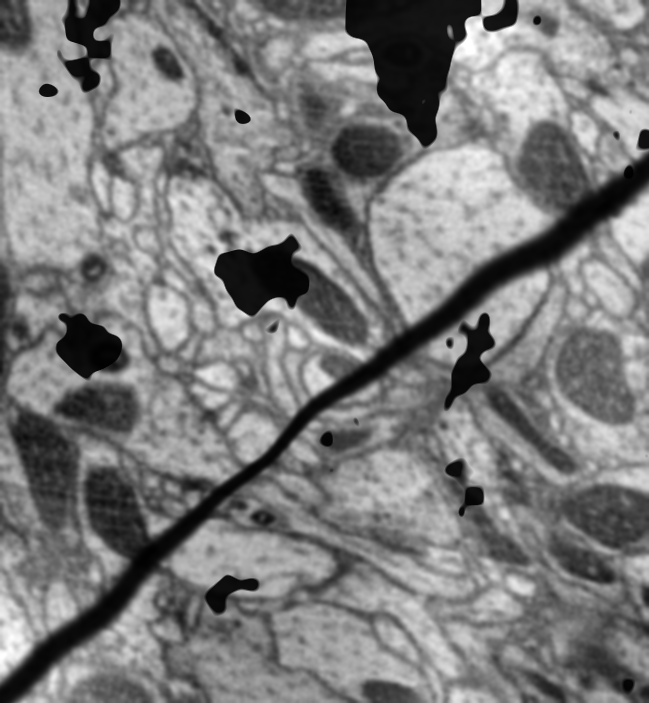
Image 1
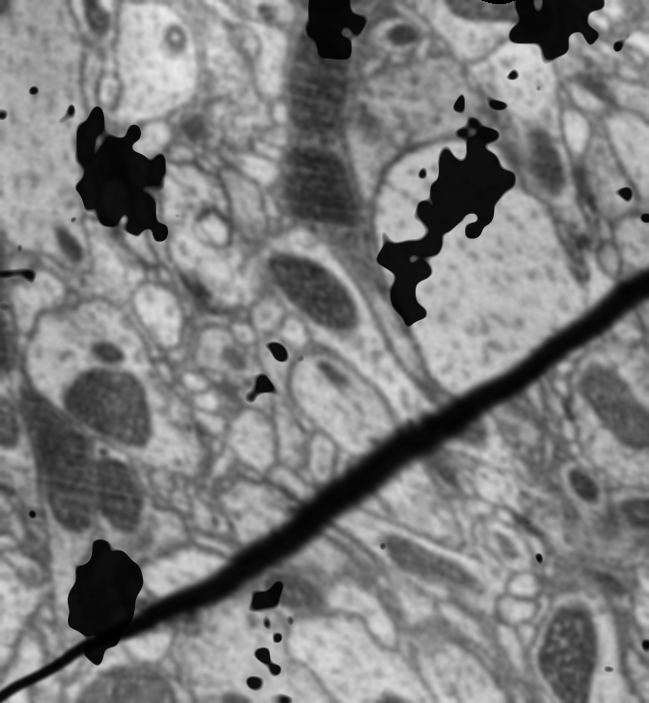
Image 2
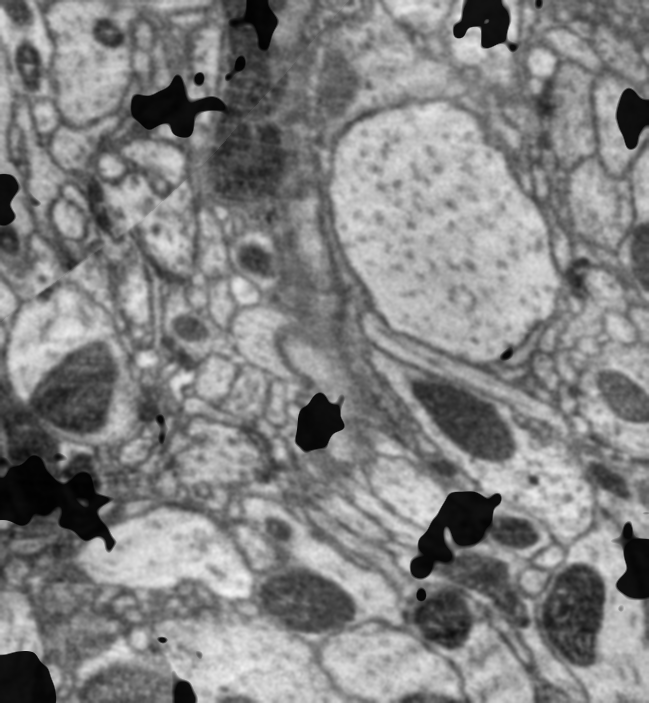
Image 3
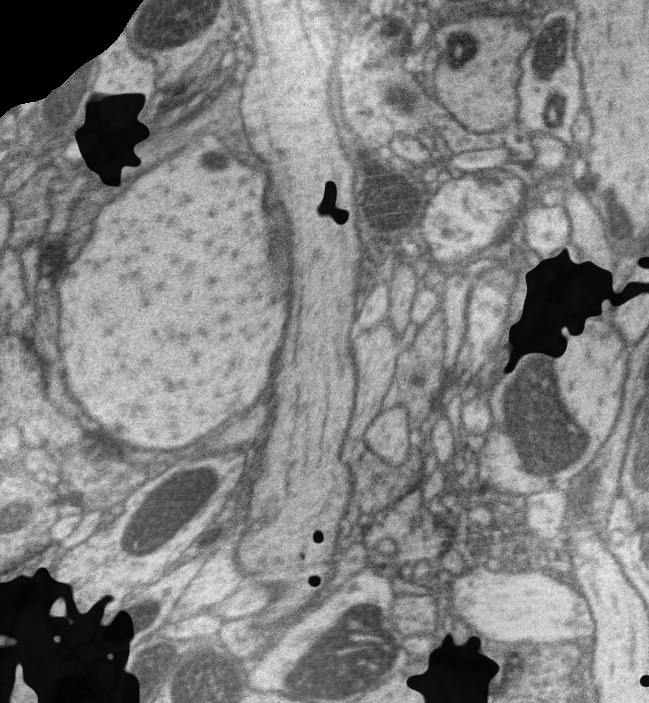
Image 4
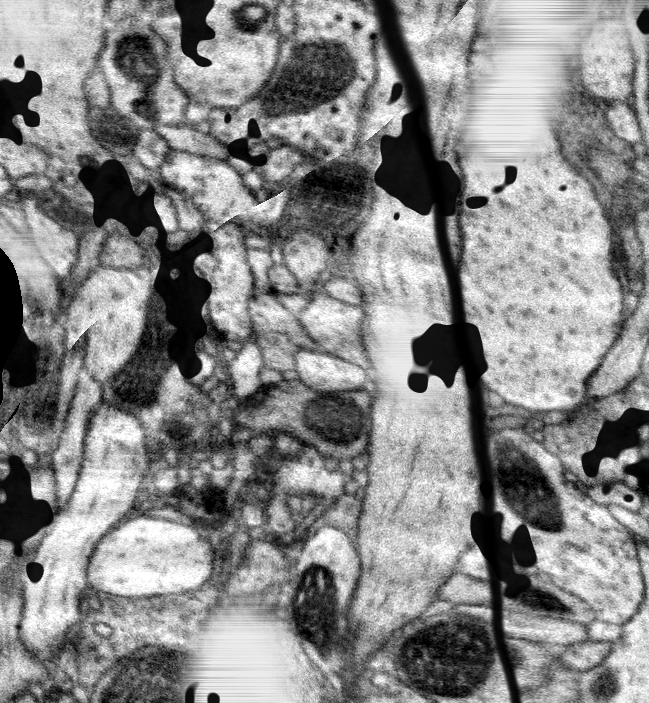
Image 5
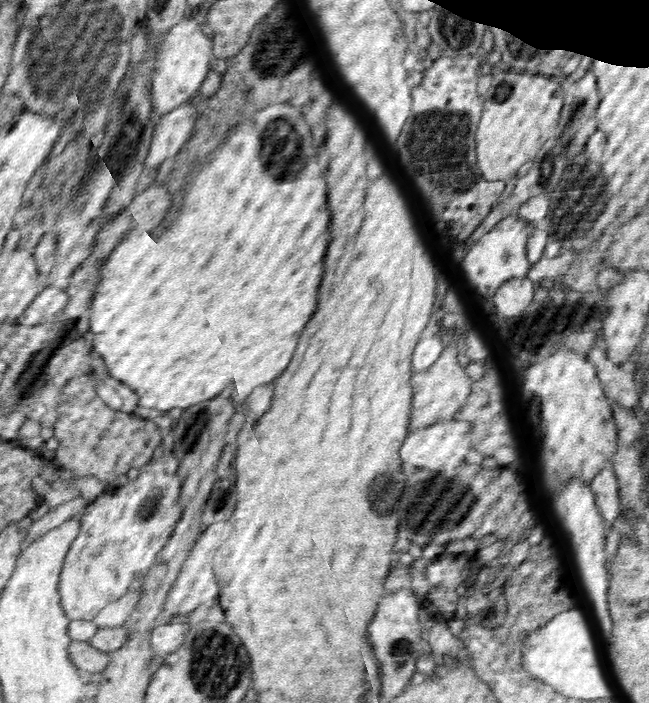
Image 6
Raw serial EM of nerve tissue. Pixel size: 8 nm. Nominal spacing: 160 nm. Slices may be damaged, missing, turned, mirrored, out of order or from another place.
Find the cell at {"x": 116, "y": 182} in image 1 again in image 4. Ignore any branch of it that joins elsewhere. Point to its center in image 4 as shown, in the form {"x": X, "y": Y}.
{"x": 547, "y": 227}

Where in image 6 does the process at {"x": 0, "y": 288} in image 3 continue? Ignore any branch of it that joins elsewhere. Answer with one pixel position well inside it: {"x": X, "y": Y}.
{"x": 627, "y": 305}

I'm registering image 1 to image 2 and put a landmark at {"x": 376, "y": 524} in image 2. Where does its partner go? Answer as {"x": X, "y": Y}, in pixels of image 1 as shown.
{"x": 392, "y": 537}

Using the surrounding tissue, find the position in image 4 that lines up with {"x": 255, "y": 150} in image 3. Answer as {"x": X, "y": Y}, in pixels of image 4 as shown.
{"x": 360, "y": 184}

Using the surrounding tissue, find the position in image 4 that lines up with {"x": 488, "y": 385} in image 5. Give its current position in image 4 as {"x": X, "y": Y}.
{"x": 222, "y": 422}

